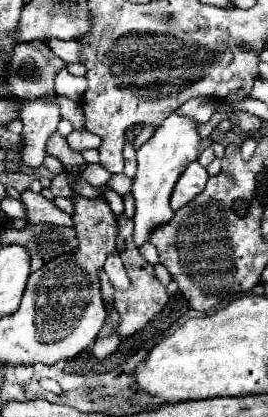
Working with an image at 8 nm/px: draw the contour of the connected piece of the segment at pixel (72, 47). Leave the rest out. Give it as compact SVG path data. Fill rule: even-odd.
M46 40L56 56L60 56L64 62L82 62L82 42L80 40Z

